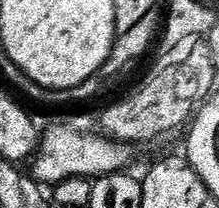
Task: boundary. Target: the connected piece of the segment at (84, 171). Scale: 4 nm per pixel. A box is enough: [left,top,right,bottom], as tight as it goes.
[32,125,131,187]

